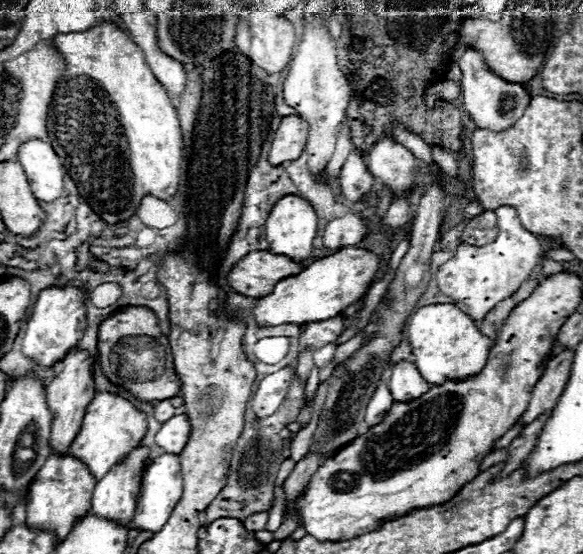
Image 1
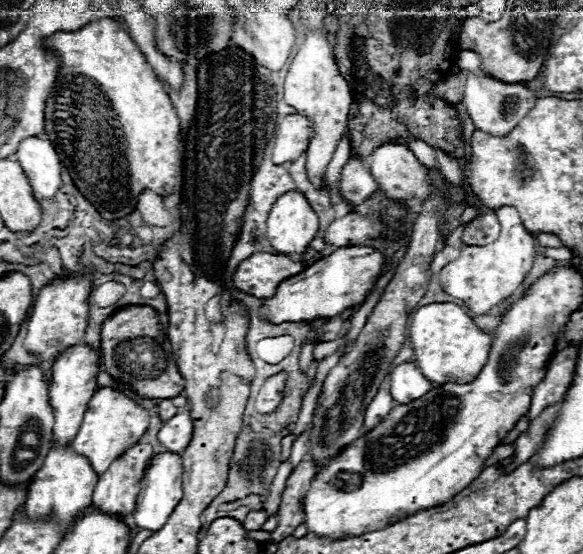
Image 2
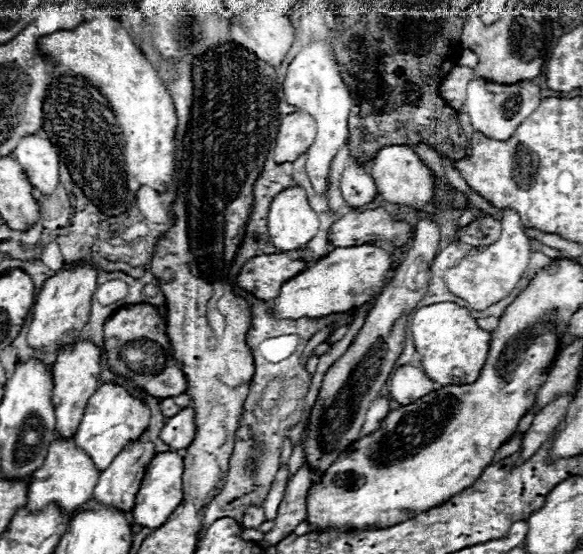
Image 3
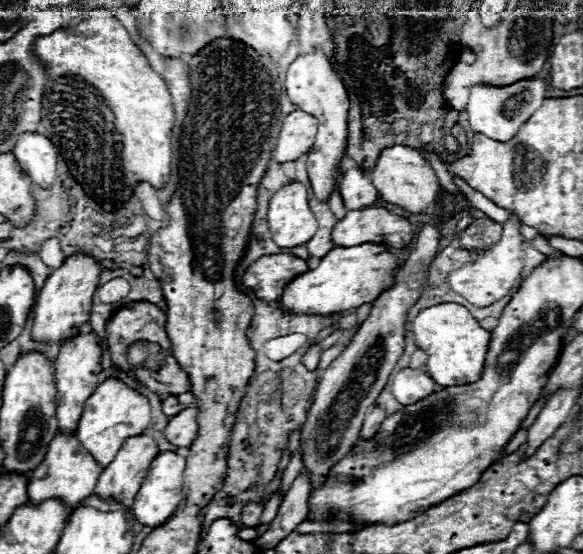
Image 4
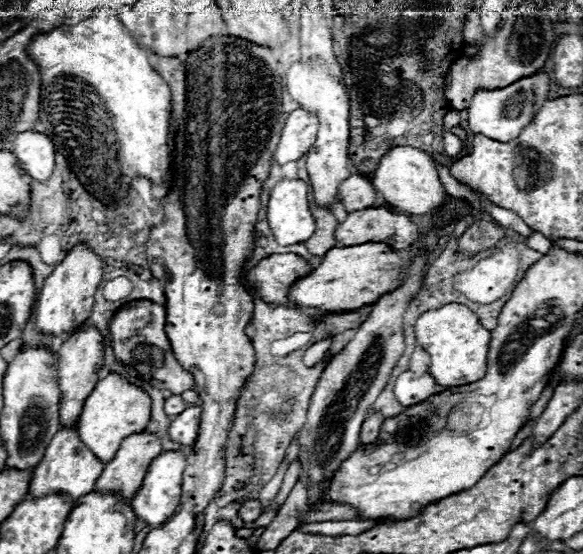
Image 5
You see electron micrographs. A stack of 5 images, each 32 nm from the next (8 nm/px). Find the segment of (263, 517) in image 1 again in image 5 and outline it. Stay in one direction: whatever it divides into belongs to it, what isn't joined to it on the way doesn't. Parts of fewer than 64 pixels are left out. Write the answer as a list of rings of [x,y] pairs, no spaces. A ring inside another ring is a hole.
[[[254,498],[242,502],[242,508],[238,510],[238,514],[244,522],[254,522],[260,516],[260,502],[254,500]]]

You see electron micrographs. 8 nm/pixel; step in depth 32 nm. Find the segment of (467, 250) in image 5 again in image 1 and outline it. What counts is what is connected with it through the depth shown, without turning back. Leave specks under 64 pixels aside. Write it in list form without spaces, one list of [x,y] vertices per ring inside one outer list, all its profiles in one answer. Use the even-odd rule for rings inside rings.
[[[482,212],[476,218],[472,218],[470,222],[466,222],[462,242],[482,246],[482,244],[488,244],[490,240],[496,240],[496,236],[498,236],[496,214],[494,212]]]

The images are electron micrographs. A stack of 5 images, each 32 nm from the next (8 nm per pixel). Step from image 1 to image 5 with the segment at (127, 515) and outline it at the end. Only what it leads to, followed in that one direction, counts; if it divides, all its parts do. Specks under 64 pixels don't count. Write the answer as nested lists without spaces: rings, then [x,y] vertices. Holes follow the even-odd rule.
[[[136,432],[122,440],[114,460],[110,460],[96,482],[96,488],[102,492],[120,490],[124,500],[130,502],[132,496],[142,486],[142,480],[148,472],[152,460],[162,452],[160,438],[152,432]]]

